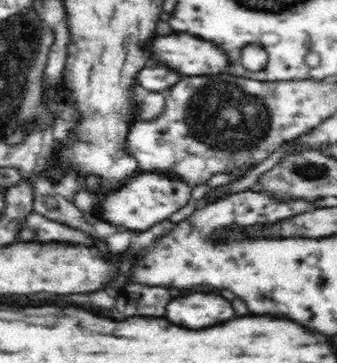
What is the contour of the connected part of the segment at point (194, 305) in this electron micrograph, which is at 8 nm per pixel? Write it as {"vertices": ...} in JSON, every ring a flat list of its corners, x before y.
{"vertices":[[192,293,184,297,174,297,166,305,164,315,174,325,180,325,186,329,204,329,232,319,234,311,224,297]]}

